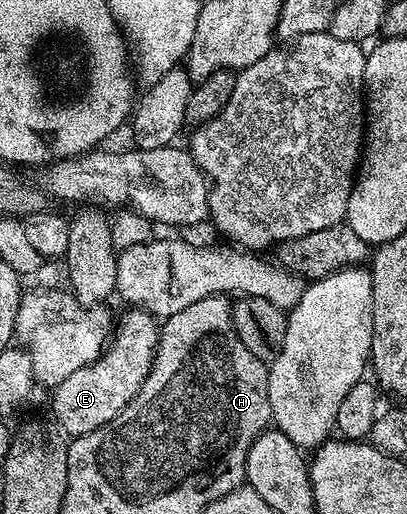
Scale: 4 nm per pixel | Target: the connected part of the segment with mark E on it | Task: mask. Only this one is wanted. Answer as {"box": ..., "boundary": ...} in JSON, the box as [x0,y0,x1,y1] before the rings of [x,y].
{"box":[51,307,161,438],"boundary":[[[131,307],[128,310],[123,322],[114,326],[113,340],[104,348],[100,357],[73,371],[69,379],[54,386],[52,393],[55,394],[51,397],[51,413],[56,421],[54,424],[64,434],[71,433],[72,438],[85,435],[89,431],[97,431],[97,427],[109,423],[109,419],[117,416],[127,406],[129,399],[133,399],[145,375],[149,375],[159,346],[161,325],[145,309]]]}

